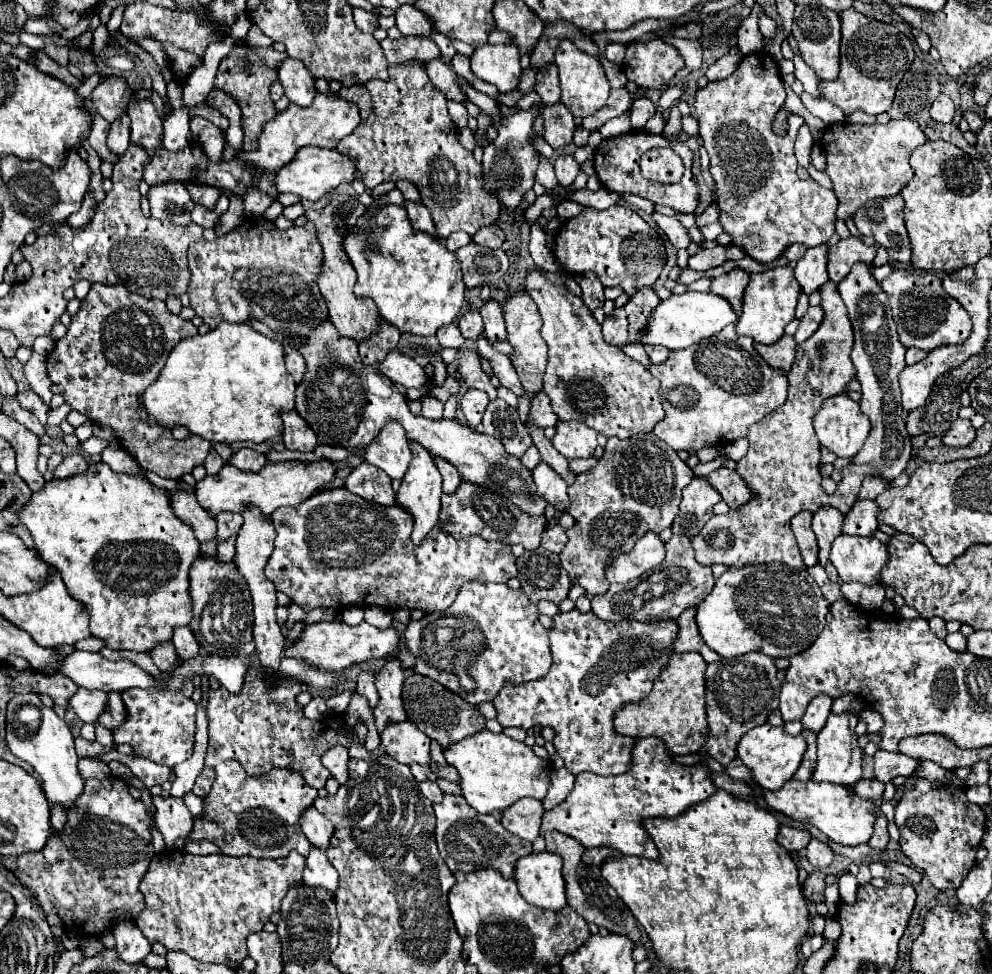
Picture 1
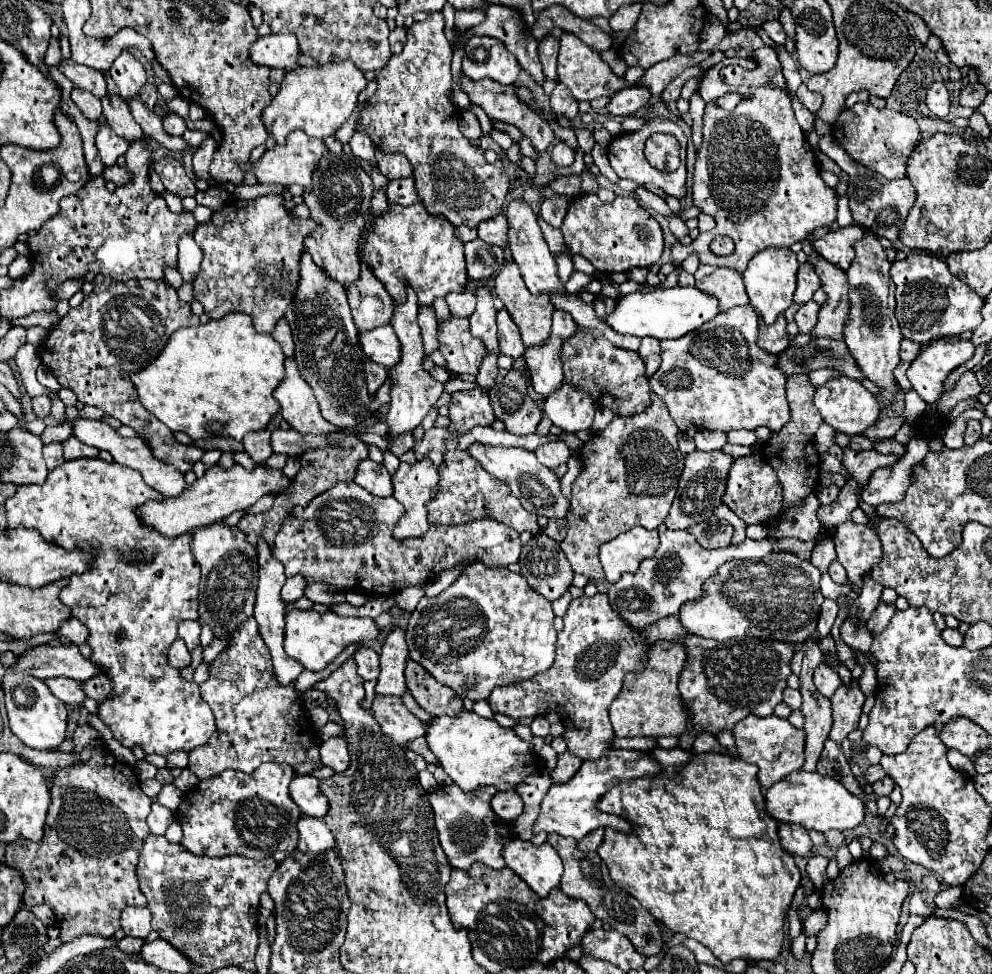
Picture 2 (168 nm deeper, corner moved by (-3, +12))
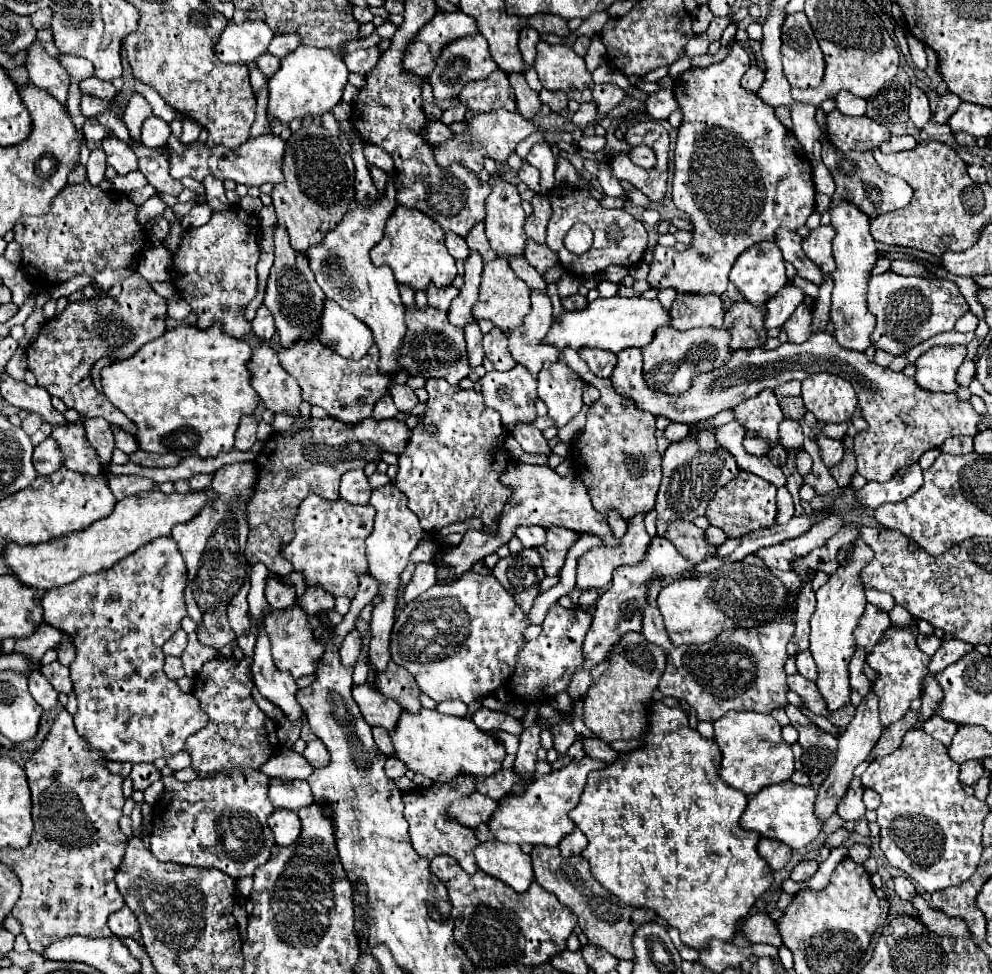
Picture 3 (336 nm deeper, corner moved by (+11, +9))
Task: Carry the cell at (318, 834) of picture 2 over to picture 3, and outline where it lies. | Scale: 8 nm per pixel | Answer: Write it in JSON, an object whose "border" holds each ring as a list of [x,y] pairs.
{"border":[[[275,809],[271,815],[269,815],[269,827],[275,835],[275,841],[277,845],[289,845],[297,839],[299,831],[301,831],[301,823],[297,819],[297,813],[295,811],[289,811],[289,809]]]}

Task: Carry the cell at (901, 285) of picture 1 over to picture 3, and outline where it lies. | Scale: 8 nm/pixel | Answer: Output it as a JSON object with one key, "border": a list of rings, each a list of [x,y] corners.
{"border":[[[893,271],[875,275],[869,279],[867,307],[875,315],[875,329],[871,341],[875,349],[883,349],[891,355],[901,355],[907,349],[931,339],[933,335],[951,331],[955,321],[969,311],[967,301],[959,293],[959,287],[947,279],[923,279],[923,277],[903,277]]]}

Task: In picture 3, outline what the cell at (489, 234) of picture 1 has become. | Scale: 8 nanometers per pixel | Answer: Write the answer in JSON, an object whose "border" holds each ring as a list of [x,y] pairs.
{"border":[[[477,223],[477,225],[469,231],[469,235],[465,237],[465,241],[467,241],[469,249],[475,249],[475,251],[481,253],[481,257],[485,259],[485,263],[491,261],[491,259],[497,259],[497,253],[491,249],[491,245],[489,245],[489,241],[487,241],[487,237],[485,237],[485,225],[483,225],[483,223]]]}

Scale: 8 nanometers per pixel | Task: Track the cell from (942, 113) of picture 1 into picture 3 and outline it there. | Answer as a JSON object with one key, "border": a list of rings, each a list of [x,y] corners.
{"border":[[[911,87],[911,93],[909,93],[909,117],[913,121],[913,125],[917,129],[923,129],[931,117],[931,109],[929,109],[929,99],[927,95],[919,89],[919,87]]]}

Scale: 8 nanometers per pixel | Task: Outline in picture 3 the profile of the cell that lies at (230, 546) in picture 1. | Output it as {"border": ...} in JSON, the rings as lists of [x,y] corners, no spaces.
{"border":[[[373,417],[363,419],[357,425],[341,425],[339,421],[309,419],[303,429],[275,431],[259,451],[257,465],[257,485],[255,497],[247,505],[249,521],[249,539],[245,557],[249,563],[263,563],[271,573],[289,575],[293,565],[281,557],[281,547],[289,543],[293,519],[297,507],[309,493],[315,493],[323,499],[339,497],[339,479],[343,473],[353,469],[363,469],[371,461],[371,445],[377,453],[395,453],[399,455],[405,449],[409,439],[409,429],[399,419],[375,421]]]}

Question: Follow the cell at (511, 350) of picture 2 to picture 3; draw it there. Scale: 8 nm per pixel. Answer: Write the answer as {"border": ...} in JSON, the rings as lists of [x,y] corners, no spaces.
{"border":[[[497,327],[483,337],[483,347],[485,347],[485,357],[493,363],[497,371],[509,371],[517,365],[507,349],[505,333],[497,331]]]}

